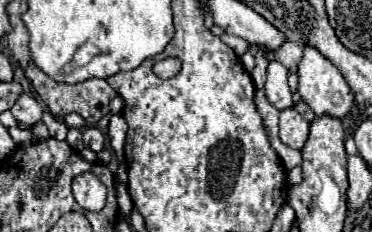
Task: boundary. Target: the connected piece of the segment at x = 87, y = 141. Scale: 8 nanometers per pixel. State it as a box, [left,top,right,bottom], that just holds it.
[84,127,106,151]

